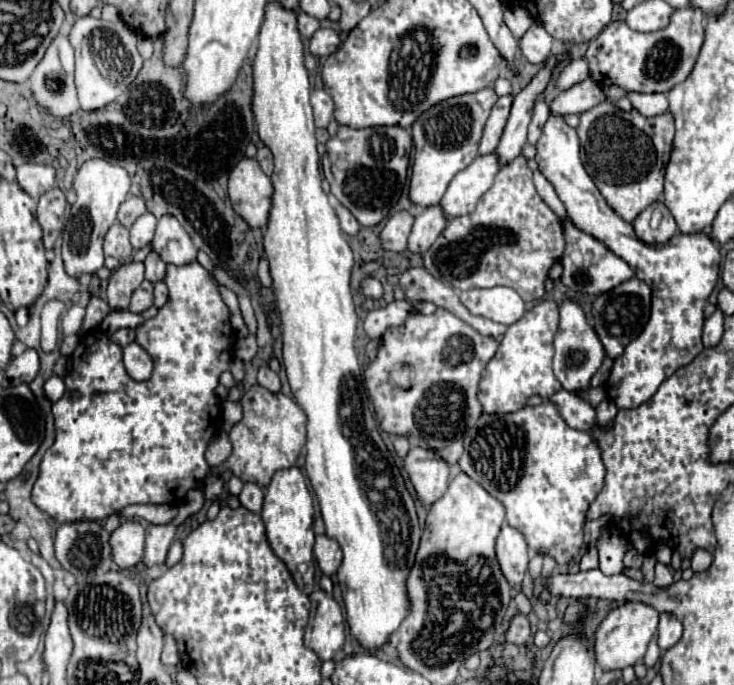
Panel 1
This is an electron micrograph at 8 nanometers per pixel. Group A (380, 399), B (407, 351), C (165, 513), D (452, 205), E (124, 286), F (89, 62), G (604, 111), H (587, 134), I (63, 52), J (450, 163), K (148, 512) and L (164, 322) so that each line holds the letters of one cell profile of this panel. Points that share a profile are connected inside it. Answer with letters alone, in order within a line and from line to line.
A B
C K
D
E
F
G H
I
J
L

